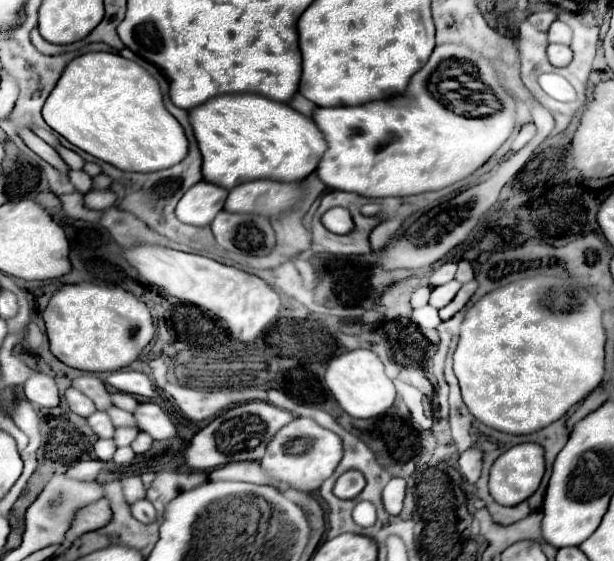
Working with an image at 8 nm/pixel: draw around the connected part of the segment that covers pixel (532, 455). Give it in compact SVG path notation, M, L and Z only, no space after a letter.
M530 442L512 446L490 468L490 480L488 480L490 496L502 506L516 506L536 492L542 476L544 476L544 450L542 450L542 446L530 444Z

